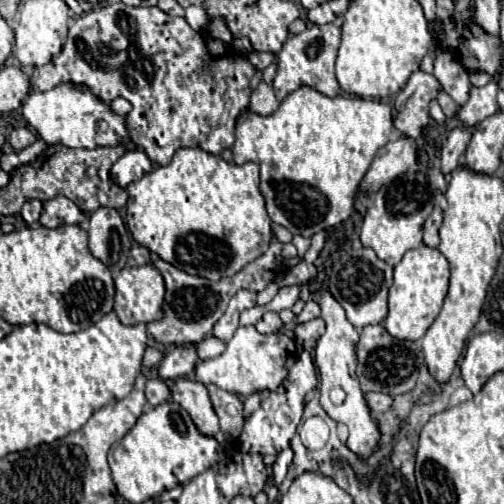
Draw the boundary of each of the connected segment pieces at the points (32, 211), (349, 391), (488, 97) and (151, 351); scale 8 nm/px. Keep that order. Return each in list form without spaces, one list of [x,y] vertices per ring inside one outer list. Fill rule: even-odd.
[[[37,199],[25,201],[25,205],[23,205],[23,219],[27,221],[27,225],[33,225],[33,223],[38,222],[42,209],[42,202]]]
[[[323,291],[321,299],[321,317],[327,325],[327,331],[319,337],[317,347],[315,347],[315,363],[319,369],[319,377],[321,377],[321,385],[319,385],[319,393],[321,393],[321,407],[325,409],[325,413],[337,421],[349,427],[349,437],[345,441],[345,445],[359,457],[359,459],[367,459],[377,447],[379,447],[379,425],[377,419],[371,415],[371,409],[367,405],[365,393],[359,389],[359,379],[355,373],[357,367],[357,355],[355,355],[355,345],[359,341],[359,333],[357,329],[347,321],[345,311],[341,309],[341,305],[333,299],[331,293]]]
[[[489,81],[485,87],[471,87],[469,101],[459,109],[459,119],[465,125],[481,123],[485,117],[497,113],[497,81]]]
[[[147,347],[145,357],[143,357],[143,365],[145,365],[147,369],[151,369],[151,367],[159,365],[161,359],[163,359],[163,353],[161,353],[157,347]]]

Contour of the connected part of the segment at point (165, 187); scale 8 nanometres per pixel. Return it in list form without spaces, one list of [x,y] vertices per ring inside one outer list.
[[[199,147],[179,149],[171,163],[155,167],[143,179],[127,187],[129,201],[126,204],[125,222],[133,239],[157,253],[173,267],[199,275],[211,281],[219,281],[223,275],[231,277],[243,269],[249,261],[255,261],[265,253],[271,241],[271,219],[265,211],[265,199],[259,191],[259,165],[227,163],[221,155],[211,155]]]

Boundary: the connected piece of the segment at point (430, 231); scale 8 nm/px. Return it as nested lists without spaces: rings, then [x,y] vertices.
[[[435,207],[433,215],[425,221],[425,237],[423,237],[425,245],[429,245],[429,247],[437,247],[439,245],[441,221],[443,221],[443,211],[441,211],[441,207]]]

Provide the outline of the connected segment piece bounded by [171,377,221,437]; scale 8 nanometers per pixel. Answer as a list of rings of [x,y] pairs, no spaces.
[[[181,377],[173,383],[171,395],[173,395],[173,401],[179,403],[191,415],[195,427],[203,435],[217,437],[221,433],[219,417],[213,411],[213,405],[209,401],[209,395],[207,395],[207,389],[203,383]]]

